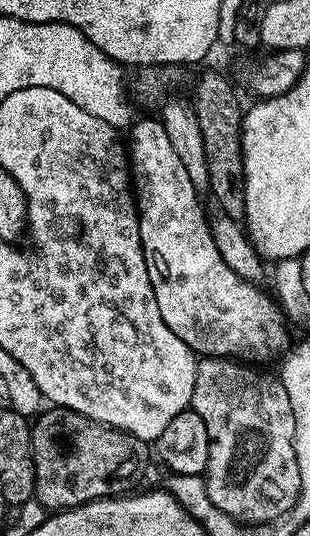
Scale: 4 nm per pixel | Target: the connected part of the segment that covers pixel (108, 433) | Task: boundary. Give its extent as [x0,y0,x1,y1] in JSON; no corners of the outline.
[31,408,151,511]

